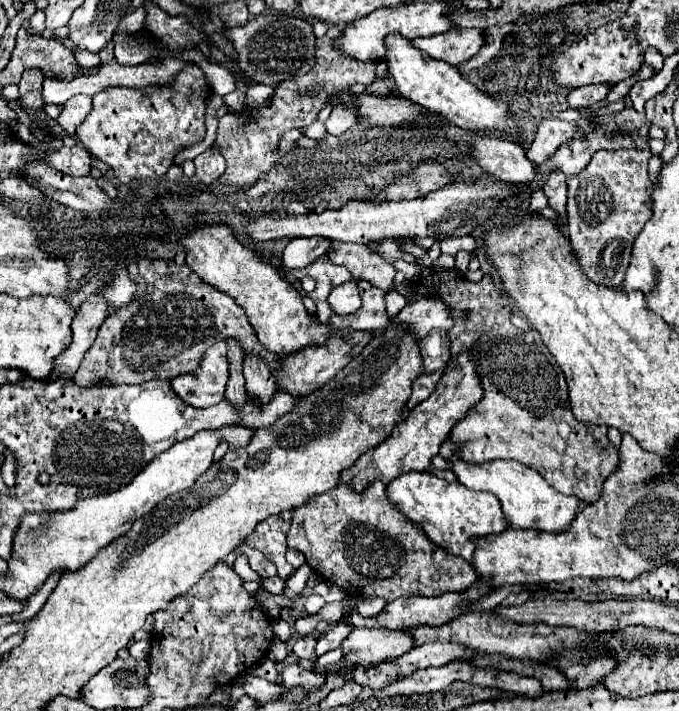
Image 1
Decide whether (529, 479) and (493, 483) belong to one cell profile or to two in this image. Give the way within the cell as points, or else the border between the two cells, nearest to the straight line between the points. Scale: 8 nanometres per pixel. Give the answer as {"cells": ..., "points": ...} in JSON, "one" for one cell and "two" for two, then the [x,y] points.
{"cells":"one","points":[[498,478]]}

